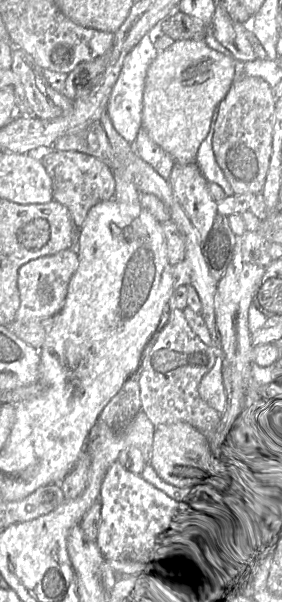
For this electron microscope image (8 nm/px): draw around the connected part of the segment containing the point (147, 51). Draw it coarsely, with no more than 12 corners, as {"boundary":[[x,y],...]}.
{"boundary":[[155,32],[126,56],[107,113],[133,145],[141,129]]}

